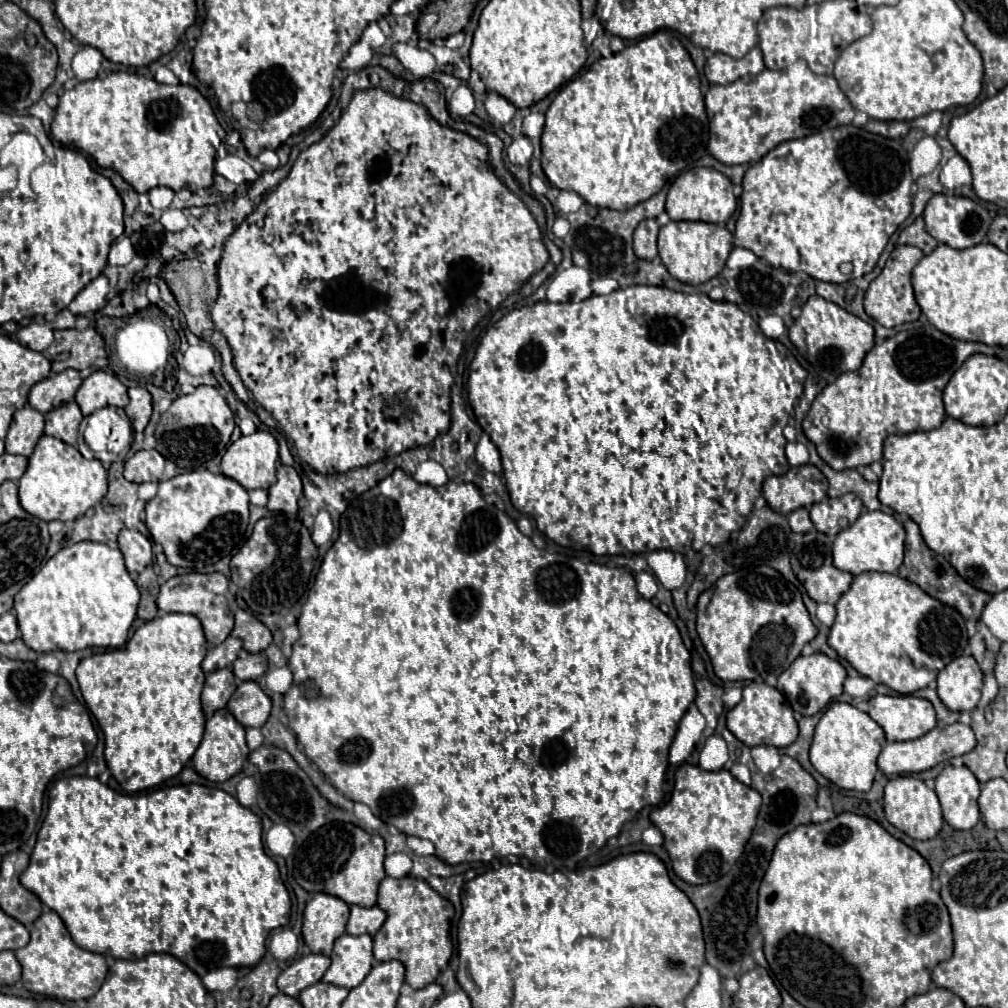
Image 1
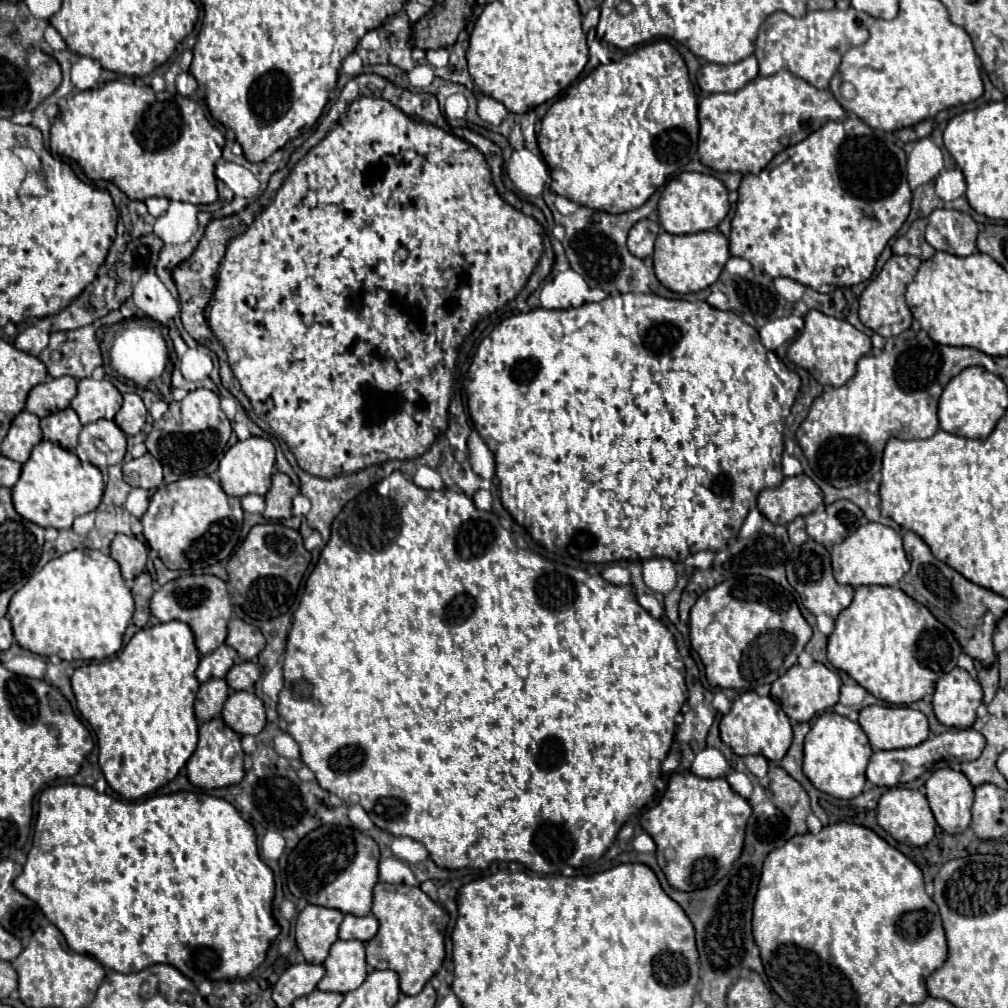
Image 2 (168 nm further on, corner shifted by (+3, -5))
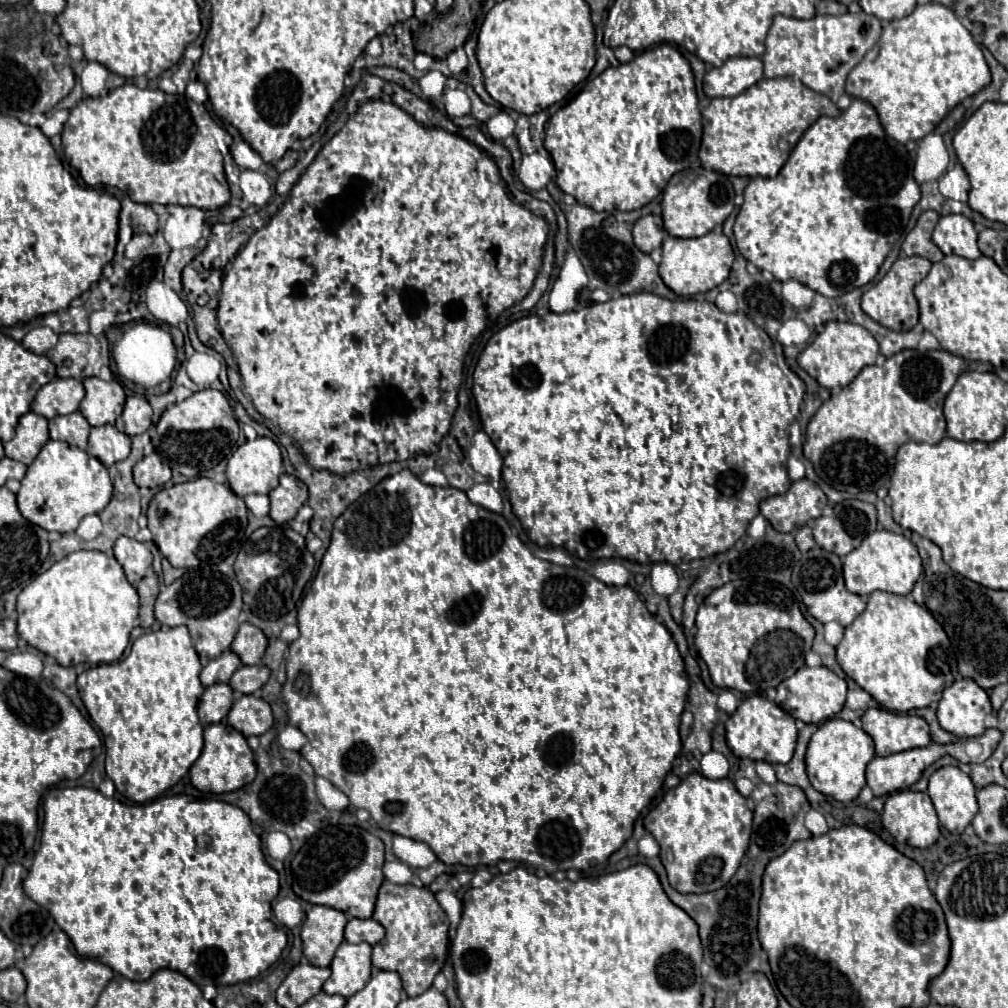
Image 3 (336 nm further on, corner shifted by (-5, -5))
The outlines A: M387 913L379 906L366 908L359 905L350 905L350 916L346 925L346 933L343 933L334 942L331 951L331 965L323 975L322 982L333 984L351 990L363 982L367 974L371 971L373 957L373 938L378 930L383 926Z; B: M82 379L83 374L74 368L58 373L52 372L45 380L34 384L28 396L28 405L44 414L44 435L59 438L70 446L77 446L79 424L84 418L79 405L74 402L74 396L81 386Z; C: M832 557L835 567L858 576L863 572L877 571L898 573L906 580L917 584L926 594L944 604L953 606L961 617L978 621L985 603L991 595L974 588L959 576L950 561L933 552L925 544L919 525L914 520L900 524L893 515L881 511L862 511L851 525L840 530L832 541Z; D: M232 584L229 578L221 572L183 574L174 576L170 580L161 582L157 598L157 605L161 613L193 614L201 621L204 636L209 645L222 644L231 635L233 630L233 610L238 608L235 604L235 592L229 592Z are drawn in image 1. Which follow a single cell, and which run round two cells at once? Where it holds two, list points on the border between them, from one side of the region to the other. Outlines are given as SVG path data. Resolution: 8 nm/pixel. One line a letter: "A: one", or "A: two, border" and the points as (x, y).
A: two, border (346, 933), (367, 933), (371, 937)
B: two, border (73, 401), (67, 401), (58, 405), (47, 411), (44, 415)
C: two, border (903, 525), (905, 533), (903, 558), (897, 568), (898, 572)
D: one

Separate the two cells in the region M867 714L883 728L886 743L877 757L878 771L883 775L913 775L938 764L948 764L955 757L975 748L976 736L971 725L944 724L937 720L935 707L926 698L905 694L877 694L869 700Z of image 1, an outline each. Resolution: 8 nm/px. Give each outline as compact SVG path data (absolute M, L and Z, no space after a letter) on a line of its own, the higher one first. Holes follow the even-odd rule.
M877 694L869 700L867 714L883 728L889 742L921 738L939 723L933 704L913 694Z
M938 723L933 730L927 732L925 736L915 740L907 741L886 741L883 745L881 753L877 757L878 771L883 775L913 775L914 773L921 773L927 771L938 764L948 764L948 761L955 757L961 757L968 754L970 750L975 748L976 736L971 725L961 724L944 724Z

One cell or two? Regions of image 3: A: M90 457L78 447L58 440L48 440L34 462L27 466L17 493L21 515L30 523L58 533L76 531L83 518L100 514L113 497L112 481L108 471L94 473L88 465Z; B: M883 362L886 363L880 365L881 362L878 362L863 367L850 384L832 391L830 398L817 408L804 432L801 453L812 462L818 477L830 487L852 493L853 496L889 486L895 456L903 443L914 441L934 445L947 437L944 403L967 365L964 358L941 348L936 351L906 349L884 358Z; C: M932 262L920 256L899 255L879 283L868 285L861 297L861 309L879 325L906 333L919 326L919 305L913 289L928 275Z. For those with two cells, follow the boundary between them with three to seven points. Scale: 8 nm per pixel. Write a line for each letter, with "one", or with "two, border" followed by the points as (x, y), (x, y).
A: one
B: one
C: one

